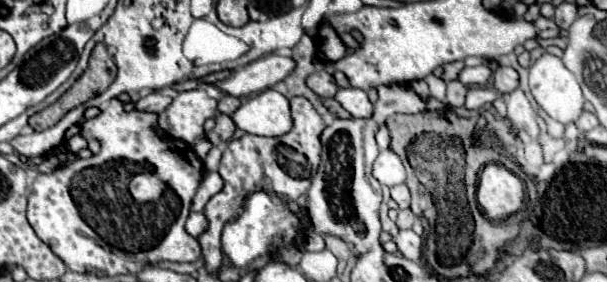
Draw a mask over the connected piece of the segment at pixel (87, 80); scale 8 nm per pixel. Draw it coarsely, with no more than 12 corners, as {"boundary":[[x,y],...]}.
{"boundary":[[105,45],[91,51],[89,67],[63,97],[29,117],[35,131],[103,93],[117,67]]}

